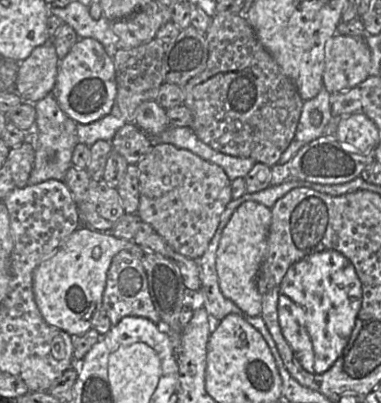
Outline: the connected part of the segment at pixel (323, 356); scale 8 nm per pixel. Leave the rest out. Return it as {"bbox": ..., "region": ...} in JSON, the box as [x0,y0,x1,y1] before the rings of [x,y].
{"bbox":[279,252,361,374],"region":[[[316,252],[289,267],[280,284],[279,321],[282,334],[305,370],[321,374],[333,365],[348,343],[361,304],[361,281],[342,253]]]}

